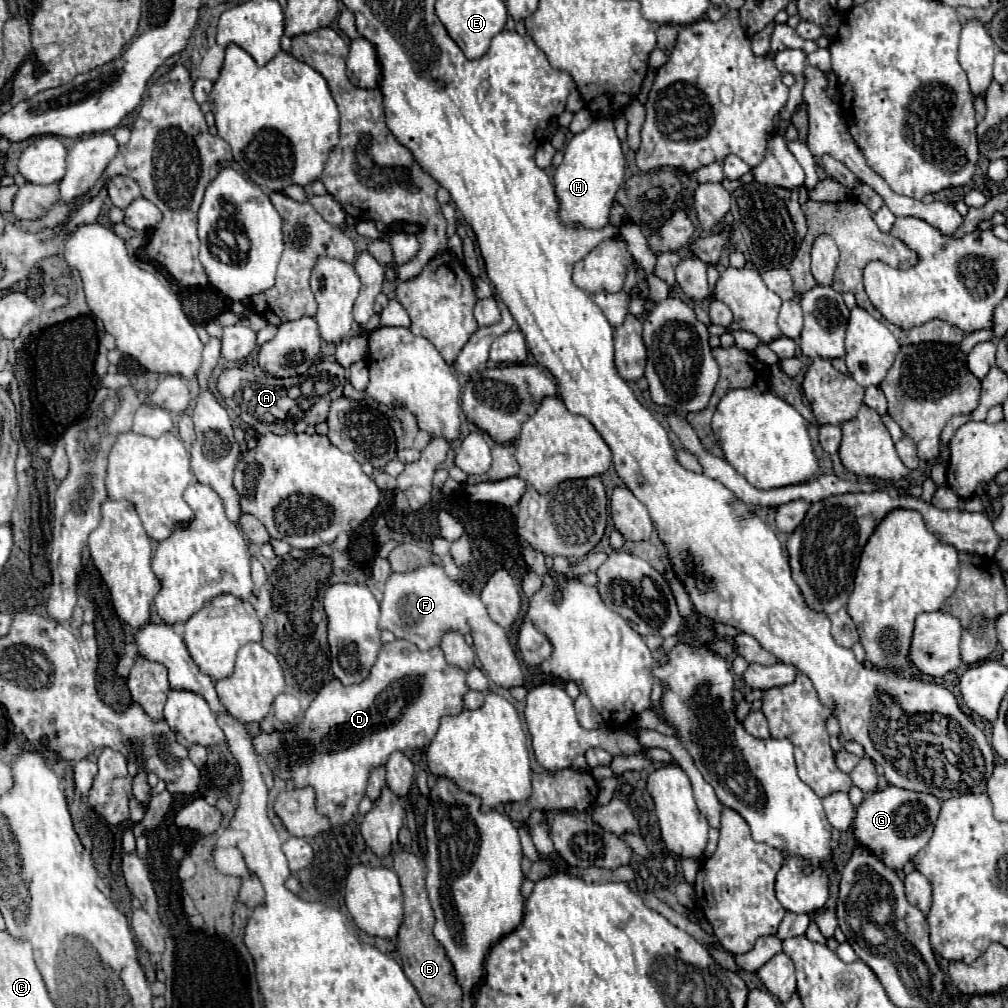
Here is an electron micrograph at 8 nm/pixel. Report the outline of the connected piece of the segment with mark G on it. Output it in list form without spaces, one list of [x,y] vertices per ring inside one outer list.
[[[888,786],[886,790],[878,790],[868,798],[864,798],[864,802],[858,806],[854,820],[854,836],[862,846],[882,856],[886,866],[898,870],[910,858],[914,858],[920,848],[928,844],[940,812],[938,806],[940,800],[934,798],[932,794],[910,792],[896,786]]]

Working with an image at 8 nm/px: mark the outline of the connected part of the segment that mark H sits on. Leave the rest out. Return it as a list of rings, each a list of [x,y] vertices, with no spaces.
[[[596,118],[592,126],[580,134],[574,134],[564,150],[564,162],[556,168],[554,186],[560,200],[560,218],[566,224],[578,222],[586,228],[600,230],[608,224],[610,206],[618,186],[624,182],[626,158],[622,152],[620,138],[614,130],[614,120]]]

